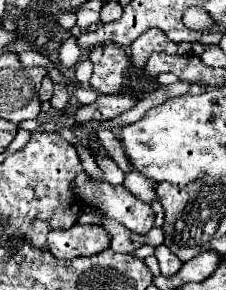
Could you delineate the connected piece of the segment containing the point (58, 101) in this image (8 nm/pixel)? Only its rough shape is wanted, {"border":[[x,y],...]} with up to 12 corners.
{"border":[[54,85],[52,107],[66,109],[70,93],[66,85]]}

